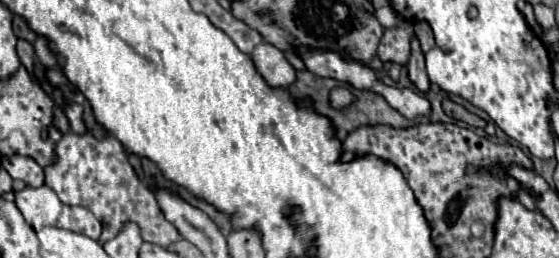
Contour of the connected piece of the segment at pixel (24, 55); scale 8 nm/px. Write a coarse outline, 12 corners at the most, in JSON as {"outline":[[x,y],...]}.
{"outline":[[17,41],[17,55],[27,71],[33,73],[33,45]]}

